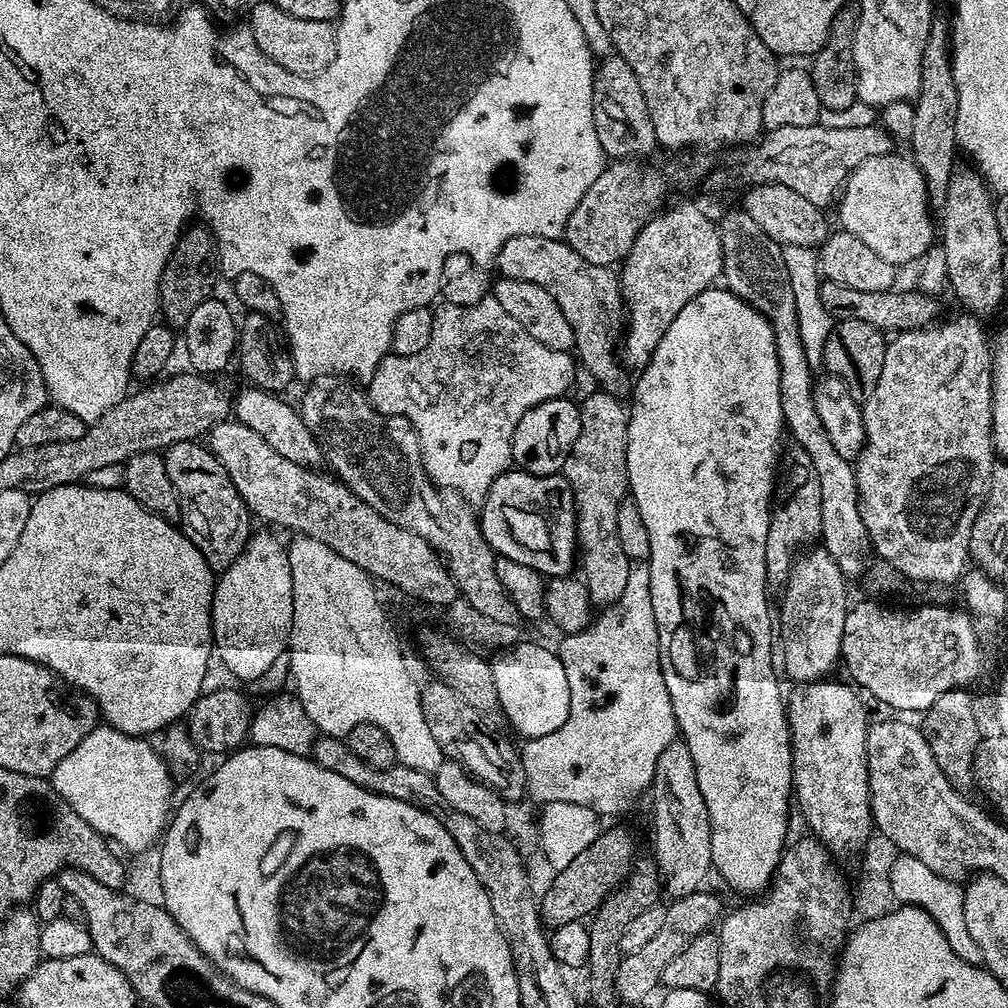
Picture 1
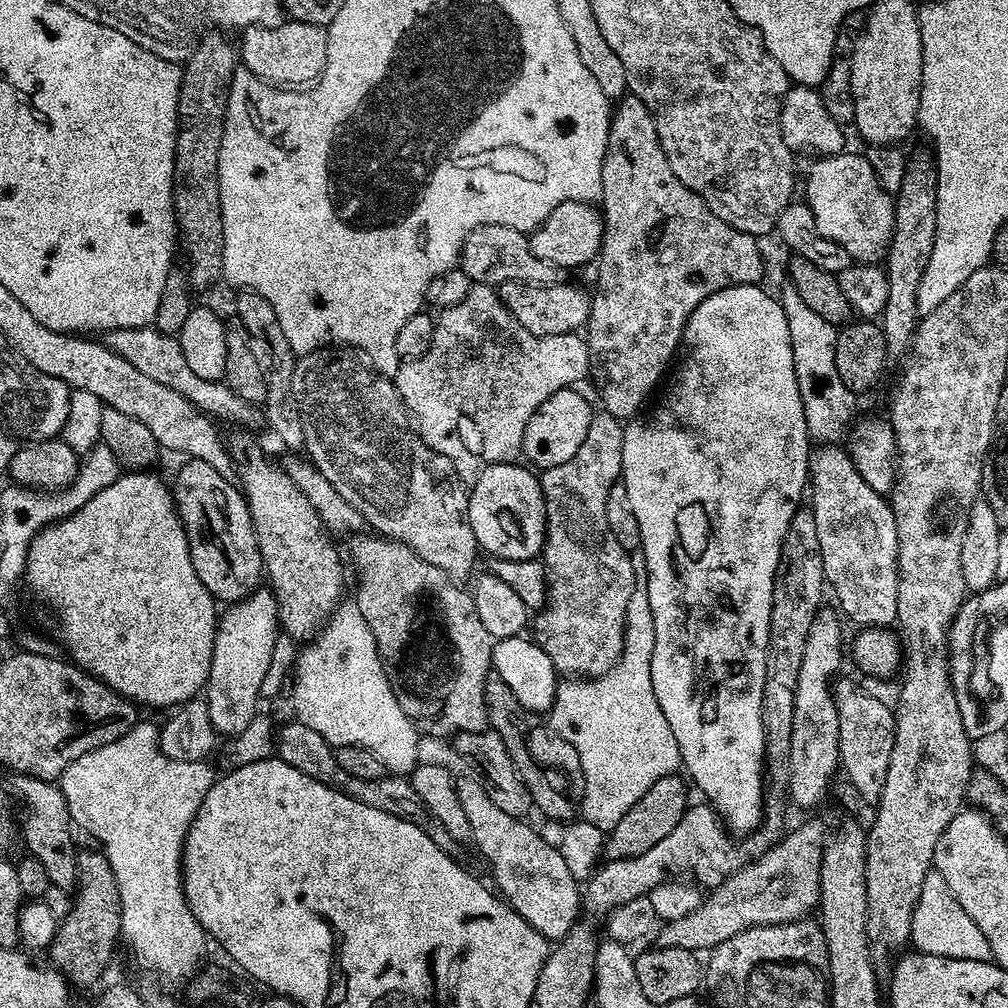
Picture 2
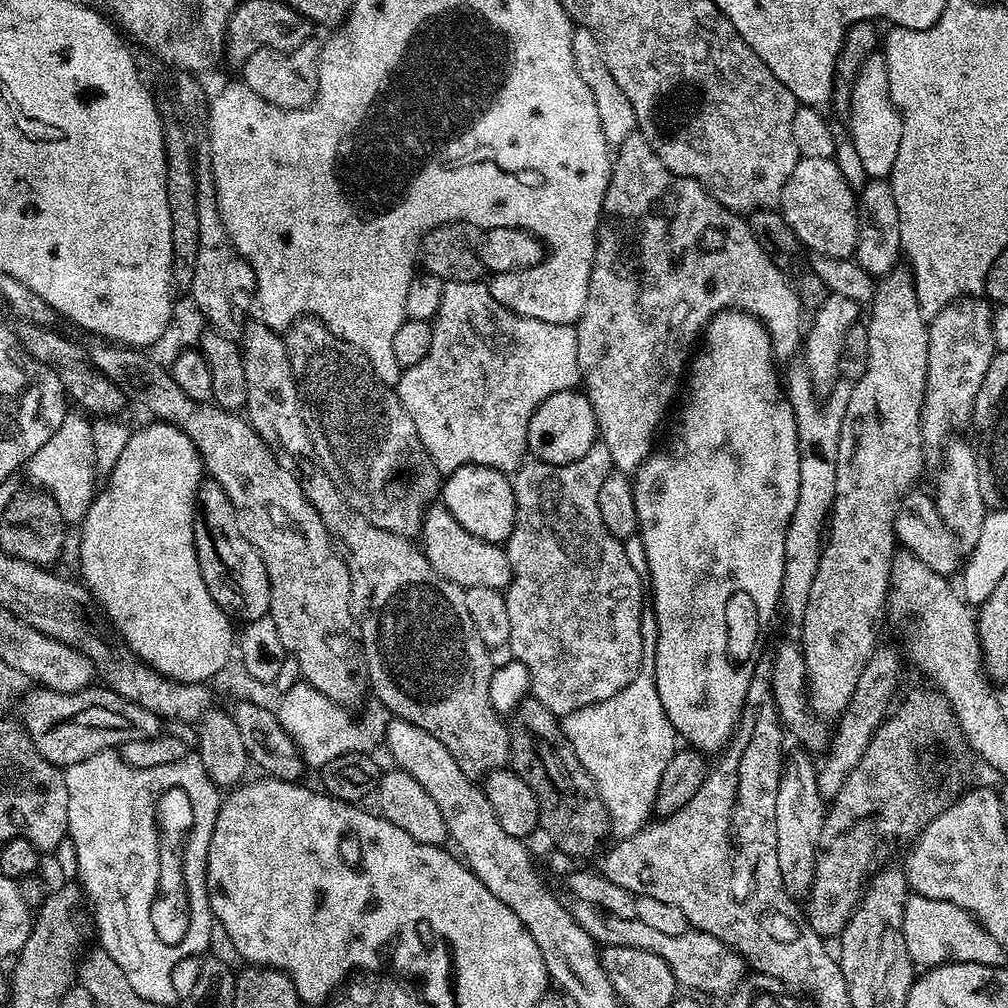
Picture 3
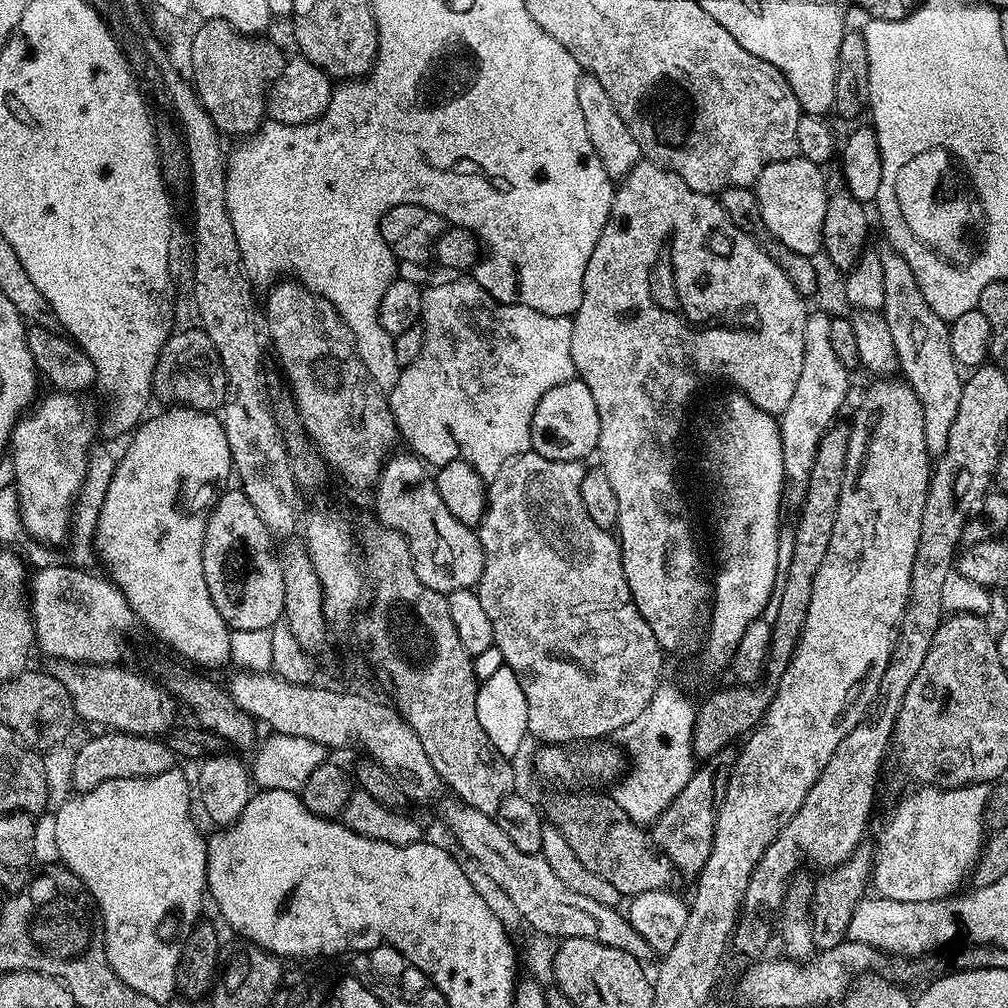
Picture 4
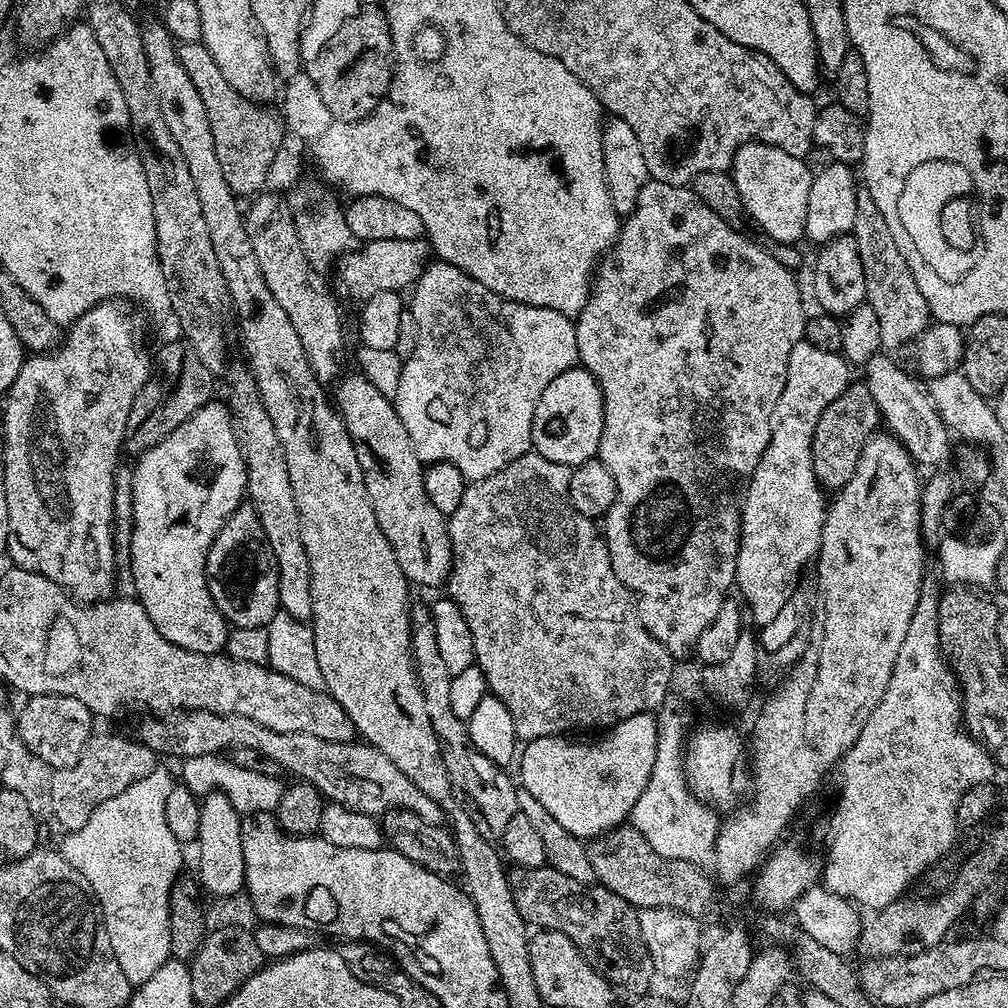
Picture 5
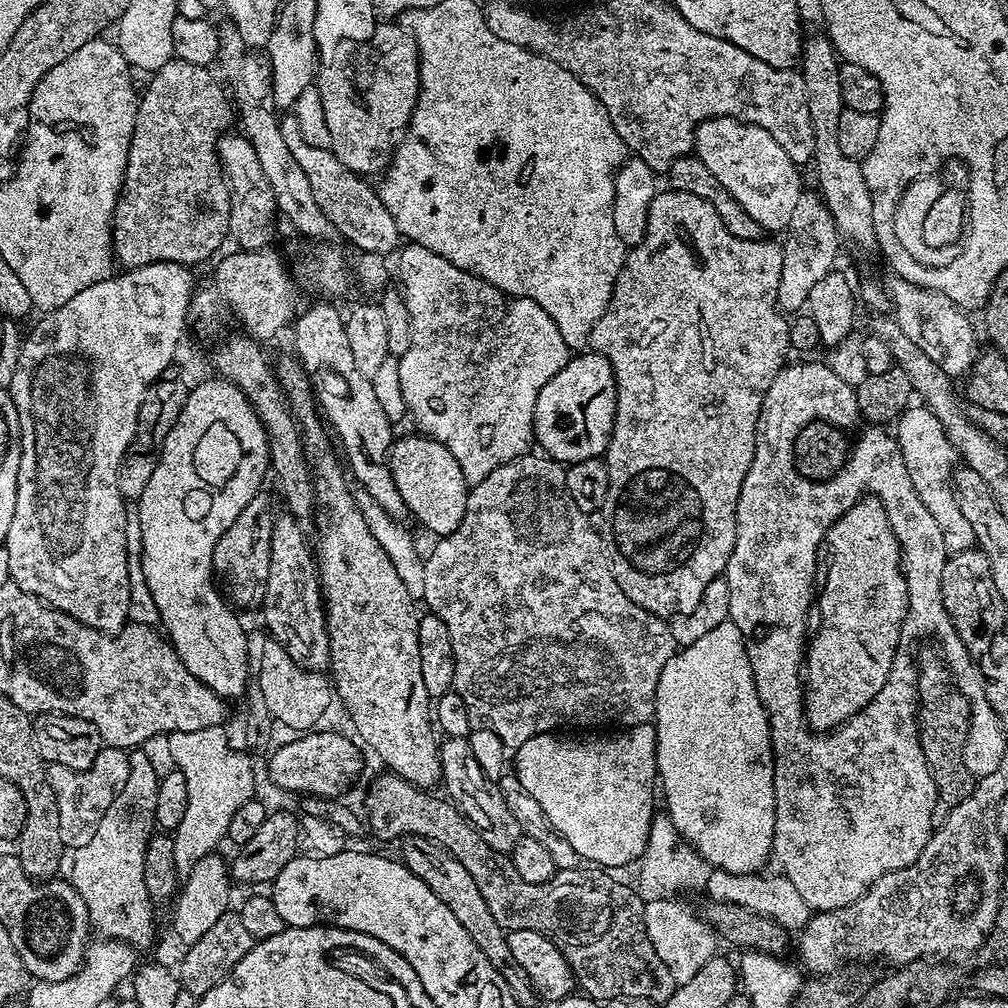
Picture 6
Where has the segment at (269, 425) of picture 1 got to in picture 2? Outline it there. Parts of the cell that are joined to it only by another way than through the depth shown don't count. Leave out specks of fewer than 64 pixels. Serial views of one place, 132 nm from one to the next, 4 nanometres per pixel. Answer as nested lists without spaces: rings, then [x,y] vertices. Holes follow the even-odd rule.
[[[155,326],[115,328],[103,333],[102,342],[110,350],[114,350],[114,354],[118,354],[118,358],[126,358],[126,362],[130,362],[130,366],[134,366],[138,370],[142,370],[142,374],[154,378],[154,382],[162,382],[162,386],[170,386],[170,390],[178,390],[178,394],[182,394],[182,398],[186,398],[199,412],[211,416],[215,421],[226,420],[230,424],[240,424],[236,426],[244,430],[253,430],[252,428],[265,423],[266,412],[261,405],[246,402],[246,398],[242,398],[242,394],[238,394],[230,385],[219,380],[207,381],[204,378],[198,378],[190,370],[177,337],[162,334]]]

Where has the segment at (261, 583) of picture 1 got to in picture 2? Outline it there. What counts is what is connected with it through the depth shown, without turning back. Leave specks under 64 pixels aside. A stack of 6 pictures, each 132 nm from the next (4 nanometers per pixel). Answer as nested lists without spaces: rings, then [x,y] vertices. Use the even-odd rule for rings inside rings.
[[[261,586],[244,600],[229,603],[216,626],[210,674],[206,685],[206,703],[210,722],[221,737],[242,734],[257,716],[256,700],[261,699],[262,680],[270,670],[276,638],[281,635],[280,611],[276,595]],[[208,692],[208,696],[207,696]]]

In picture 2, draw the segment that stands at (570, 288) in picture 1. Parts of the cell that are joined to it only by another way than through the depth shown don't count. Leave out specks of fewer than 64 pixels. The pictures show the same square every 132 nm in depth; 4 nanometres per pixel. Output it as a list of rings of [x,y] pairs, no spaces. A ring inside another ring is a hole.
[[[487,224],[476,228],[464,240],[458,266],[472,279],[473,284],[499,286],[516,281],[522,284],[551,285],[561,279],[561,269],[550,262],[542,262],[528,245],[528,236],[519,228]]]

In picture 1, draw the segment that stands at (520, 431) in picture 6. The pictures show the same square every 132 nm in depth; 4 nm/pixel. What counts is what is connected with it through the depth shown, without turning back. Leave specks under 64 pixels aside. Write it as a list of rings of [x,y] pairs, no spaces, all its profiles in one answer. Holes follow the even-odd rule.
[[[492,294],[484,296],[473,304],[449,304],[444,302],[441,305],[440,309],[437,307],[432,313],[434,330],[430,334],[430,346],[426,346],[426,350],[418,350],[418,354],[410,354],[409,356],[395,354],[384,356],[378,370],[374,370],[371,380],[367,381],[366,395],[382,415],[404,416],[411,422],[413,430],[420,438],[420,457],[424,463],[424,469],[436,487],[448,488],[451,492],[458,493],[469,504],[479,506],[483,504],[493,482],[503,472],[507,472],[513,467],[512,439],[518,421],[522,419],[522,414],[526,414],[526,410],[530,410],[542,402],[563,397],[567,393],[564,391],[575,385],[578,364],[571,351],[550,350],[549,346],[544,346],[538,342],[529,331],[522,328],[521,323],[513,315],[506,314],[505,308],[501,307],[501,303],[496,301]]]

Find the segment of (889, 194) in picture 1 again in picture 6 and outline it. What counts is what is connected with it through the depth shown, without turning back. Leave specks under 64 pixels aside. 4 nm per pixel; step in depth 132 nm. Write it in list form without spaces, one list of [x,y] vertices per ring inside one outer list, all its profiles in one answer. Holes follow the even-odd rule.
[[[715,116],[712,120],[704,120],[696,127],[696,147],[694,154],[706,167],[714,173],[714,178],[734,194],[738,206],[764,228],[765,233],[783,233],[790,222],[790,214],[794,214],[794,205],[798,202],[802,185],[800,185],[801,169],[762,130],[753,124],[743,124],[729,116]]]

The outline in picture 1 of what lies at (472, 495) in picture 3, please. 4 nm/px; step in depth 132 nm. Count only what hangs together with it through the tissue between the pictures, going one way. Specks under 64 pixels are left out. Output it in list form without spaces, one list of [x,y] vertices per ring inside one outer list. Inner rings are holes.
[[[509,470],[490,486],[478,508],[480,529],[497,556],[530,566],[545,578],[567,576],[578,560],[576,497],[563,475],[535,476]]]

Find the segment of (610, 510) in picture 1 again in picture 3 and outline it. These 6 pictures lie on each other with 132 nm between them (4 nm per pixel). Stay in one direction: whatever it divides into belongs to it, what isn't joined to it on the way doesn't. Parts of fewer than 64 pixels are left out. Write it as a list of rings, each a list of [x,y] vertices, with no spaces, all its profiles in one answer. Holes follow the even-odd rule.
[[[597,442],[578,458],[569,464],[547,464],[535,458],[520,465],[511,477],[516,503],[516,521],[506,541],[506,551],[512,567],[512,581],[504,592],[506,611],[510,614],[510,638],[508,647],[512,651],[513,661],[526,666],[529,672],[529,686],[531,699],[542,702],[546,710],[550,710],[556,717],[563,718],[574,710],[582,710],[582,706],[590,706],[594,702],[602,702],[606,698],[614,698],[630,683],[634,674],[638,674],[642,662],[644,639],[640,633],[640,618],[646,608],[646,588],[640,585],[640,576],[628,557],[625,545],[606,526],[602,526],[602,514],[598,511],[598,494],[602,491],[602,482],[614,471],[610,450],[602,442]]]

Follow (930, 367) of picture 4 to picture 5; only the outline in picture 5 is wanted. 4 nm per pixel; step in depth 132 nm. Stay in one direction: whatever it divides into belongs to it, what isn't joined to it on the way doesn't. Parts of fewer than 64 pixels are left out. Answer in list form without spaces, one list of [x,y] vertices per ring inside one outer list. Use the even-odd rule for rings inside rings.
[[[860,186],[856,190],[854,226],[850,235],[858,242],[858,254],[862,258],[862,274],[866,278],[866,304],[878,314],[878,326],[882,330],[881,345],[885,349],[900,348],[904,343],[915,341],[930,324],[928,300],[918,290],[907,258],[894,242],[894,230],[886,226],[882,210],[878,210],[868,189]]]

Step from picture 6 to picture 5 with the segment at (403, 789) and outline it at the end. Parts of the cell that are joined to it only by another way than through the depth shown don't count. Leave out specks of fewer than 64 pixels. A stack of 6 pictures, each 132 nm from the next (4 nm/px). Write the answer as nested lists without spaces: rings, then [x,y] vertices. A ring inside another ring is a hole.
[[[545,866],[543,868],[517,868],[508,872],[508,882],[512,887],[514,902],[522,914],[522,918],[530,926],[549,932],[561,932],[574,942],[574,946],[617,989],[644,994],[649,991],[652,980],[657,979],[654,962],[650,962],[650,950],[646,950],[646,942],[642,942],[642,926],[640,913],[626,898],[618,898],[608,888],[600,887],[599,883],[583,884],[559,873],[558,870]]]

